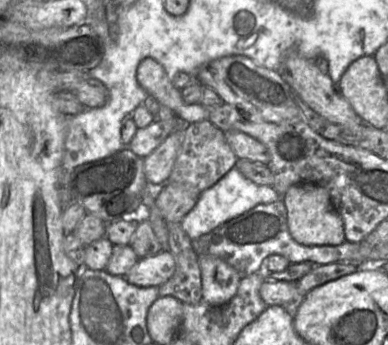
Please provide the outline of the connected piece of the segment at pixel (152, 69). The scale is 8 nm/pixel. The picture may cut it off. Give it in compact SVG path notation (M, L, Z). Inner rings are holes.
M152 58L140 61L137 72L140 86L161 105L169 107L185 124L209 119L209 109L199 103L187 104L181 90L172 83L164 67Z

